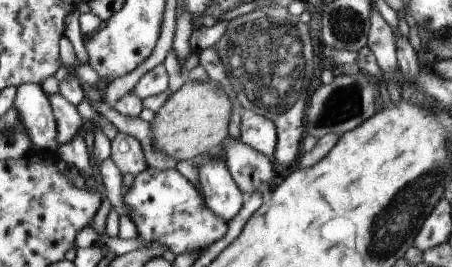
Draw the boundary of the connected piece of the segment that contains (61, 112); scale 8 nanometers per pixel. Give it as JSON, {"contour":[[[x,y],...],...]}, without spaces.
{"contour":[[[51,94],[49,100],[57,120],[57,142],[59,146],[65,146],[83,132],[83,118],[63,94]]]}

